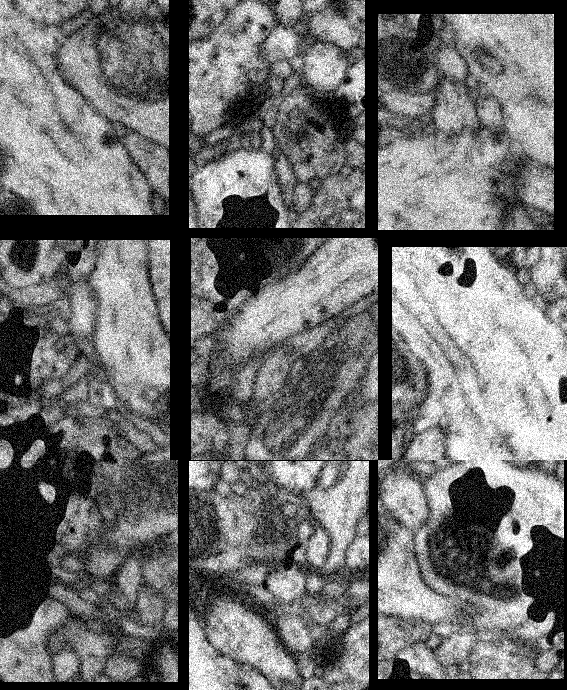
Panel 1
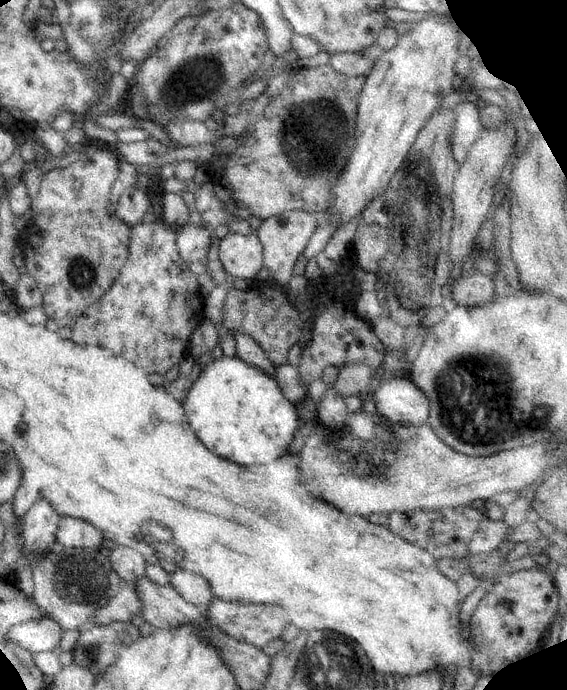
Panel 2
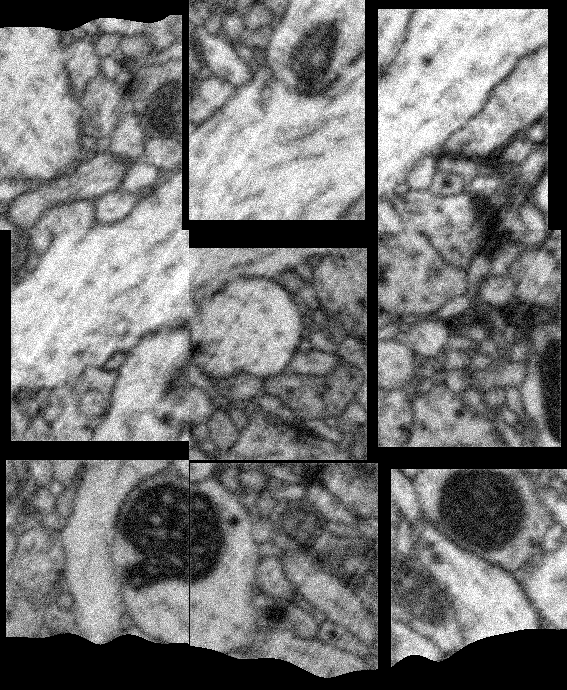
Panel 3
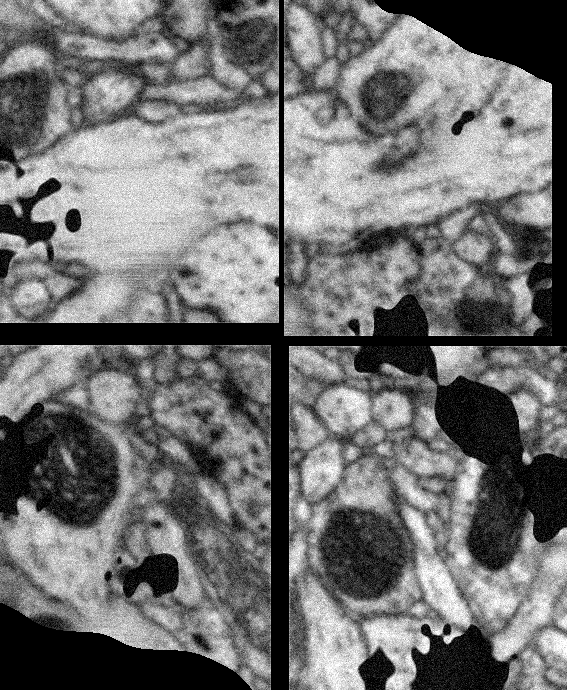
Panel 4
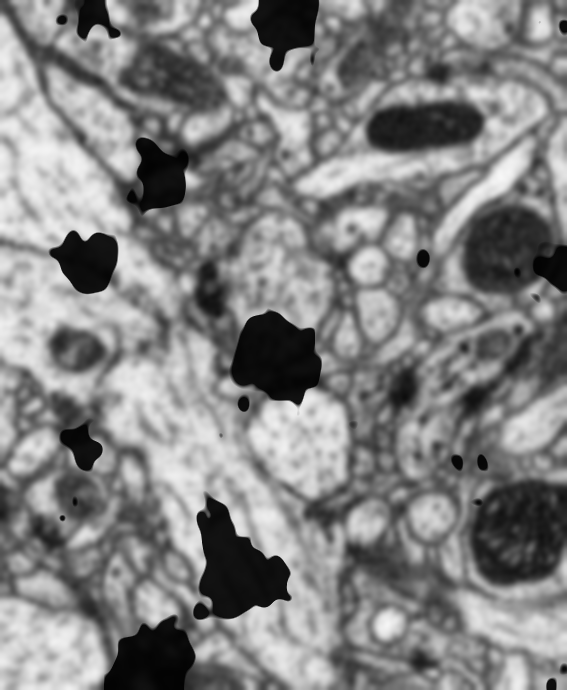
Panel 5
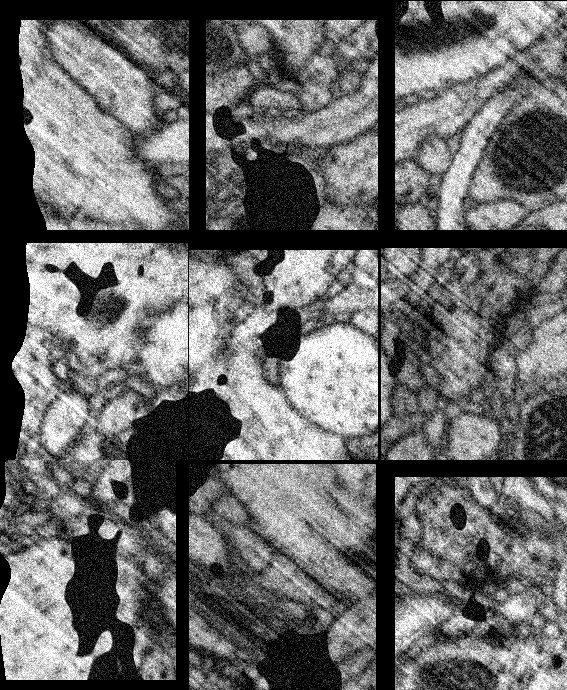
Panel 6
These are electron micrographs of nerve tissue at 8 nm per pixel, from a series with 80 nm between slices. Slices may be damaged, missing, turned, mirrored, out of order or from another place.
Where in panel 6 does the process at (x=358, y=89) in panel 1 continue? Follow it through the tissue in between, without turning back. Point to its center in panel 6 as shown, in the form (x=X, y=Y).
(x=489, y=218)

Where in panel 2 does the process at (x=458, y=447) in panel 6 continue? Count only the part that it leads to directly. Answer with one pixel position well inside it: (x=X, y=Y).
(x=400, y=400)

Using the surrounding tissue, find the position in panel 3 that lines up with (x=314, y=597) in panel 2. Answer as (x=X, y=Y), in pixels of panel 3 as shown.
(x=72, y=273)

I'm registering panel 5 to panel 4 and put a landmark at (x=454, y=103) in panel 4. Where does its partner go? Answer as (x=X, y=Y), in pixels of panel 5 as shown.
(x=55, y=279)

